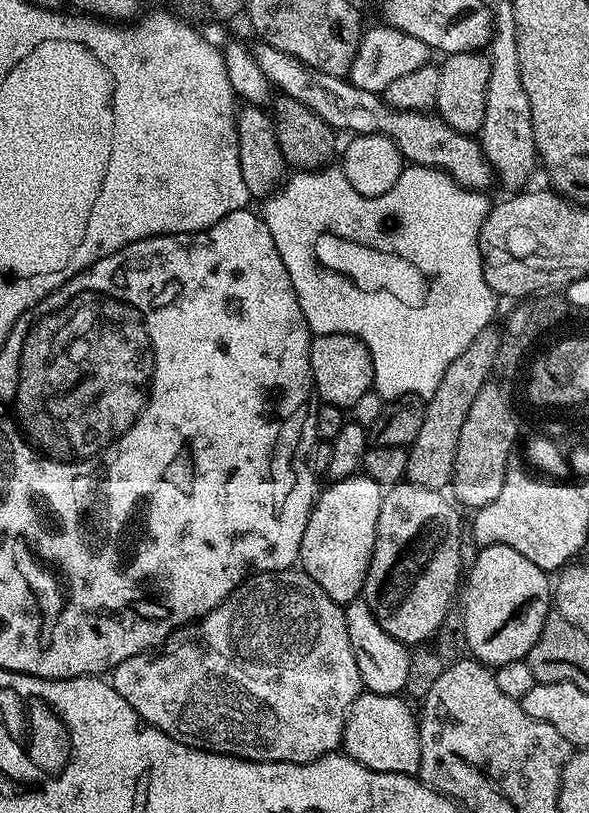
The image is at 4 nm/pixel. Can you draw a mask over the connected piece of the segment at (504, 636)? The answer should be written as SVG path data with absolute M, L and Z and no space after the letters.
M501 544L481 547L478 562L467 569L462 600L463 596L462 615L466 622L468 652L485 666L525 659L534 642L538 642L554 604L549 573L534 566L530 558L522 558L518 550Z

